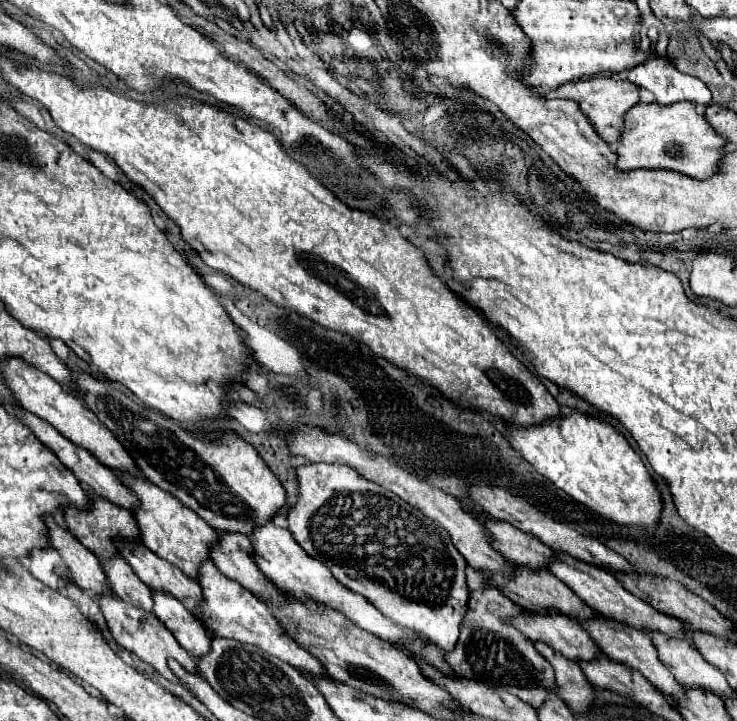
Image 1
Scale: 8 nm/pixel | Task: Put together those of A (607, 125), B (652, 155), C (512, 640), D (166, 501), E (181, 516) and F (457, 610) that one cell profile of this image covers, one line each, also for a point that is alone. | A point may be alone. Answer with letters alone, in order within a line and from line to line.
A
B
C
D E
F

